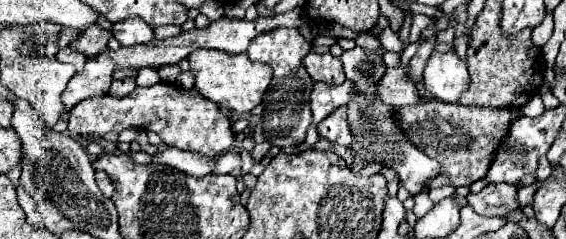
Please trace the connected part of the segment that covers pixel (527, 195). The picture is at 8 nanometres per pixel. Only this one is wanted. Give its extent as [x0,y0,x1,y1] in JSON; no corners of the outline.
[517,183,541,209]

